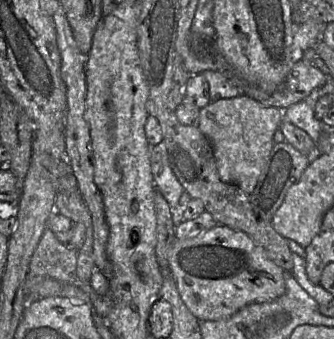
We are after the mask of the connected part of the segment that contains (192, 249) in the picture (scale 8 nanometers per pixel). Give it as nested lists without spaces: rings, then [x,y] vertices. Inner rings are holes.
[[[221,224],[193,239],[175,239],[169,253],[169,274],[183,303],[201,322],[225,319],[249,304],[281,297],[286,273],[247,234]]]

